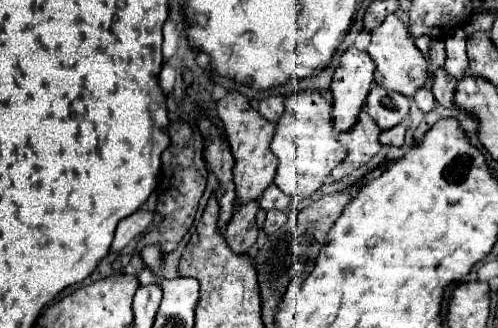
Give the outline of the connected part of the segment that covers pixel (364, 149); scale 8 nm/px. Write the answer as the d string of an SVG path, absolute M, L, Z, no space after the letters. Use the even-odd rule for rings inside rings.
M362 109L358 123L348 133L338 135L338 141L344 147L348 147L348 155L340 165L336 165L336 169L332 171L332 179L338 181L350 175L360 165L368 163L382 147L378 141L378 135L380 135L380 129L376 129L376 123L372 121L372 117L368 117L368 113Z

